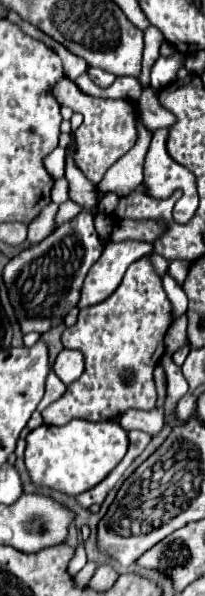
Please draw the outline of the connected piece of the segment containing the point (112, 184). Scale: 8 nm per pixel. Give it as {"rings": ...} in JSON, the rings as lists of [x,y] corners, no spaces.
{"rings":[[[132,102],[132,104],[134,104],[134,114],[136,114],[136,126],[138,126],[138,138],[134,142],[136,146],[132,146],[106,172],[102,186],[100,186],[104,192],[114,192],[118,196],[128,194],[130,190],[134,190],[134,186],[138,186],[138,182],[142,182],[142,178],[144,178],[144,156],[146,156],[150,140],[152,140],[152,132],[148,132],[148,128],[142,122],[138,102]]]}

